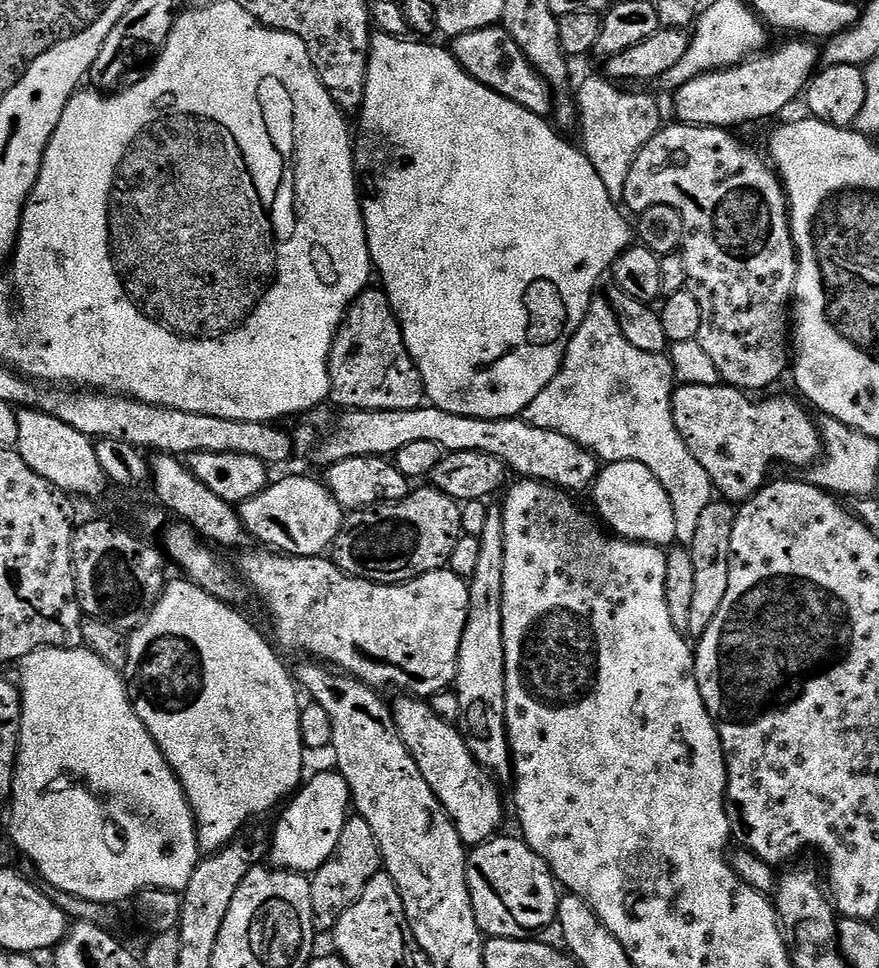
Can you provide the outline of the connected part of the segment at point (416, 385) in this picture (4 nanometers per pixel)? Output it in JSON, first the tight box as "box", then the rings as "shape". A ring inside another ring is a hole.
{"box":[328,287,425,410],"shape":[[[375,287],[361,292],[360,297],[348,307],[348,313],[336,332],[332,353],[328,356],[328,377],[332,383],[330,400],[331,403],[341,404],[339,407],[344,410],[414,410],[425,403],[424,383],[418,366],[406,346],[400,323],[390,306],[387,294]]]}

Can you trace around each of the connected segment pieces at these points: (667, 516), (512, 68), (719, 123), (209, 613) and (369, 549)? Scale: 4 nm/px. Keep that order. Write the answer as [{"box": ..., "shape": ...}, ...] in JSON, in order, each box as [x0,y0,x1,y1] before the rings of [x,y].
[{"box":[590,462,676,546],"shape":[[[642,462],[604,464],[590,489],[591,496],[596,503],[595,515],[620,539],[657,546],[676,544],[674,506],[670,502],[670,494],[662,490],[662,482],[658,482]]]},{"box":[450,26,554,118],"shape":[[[493,26],[491,28],[483,28],[482,30],[474,30],[470,34],[462,34],[455,37],[451,41],[450,51],[452,57],[457,60],[464,68],[468,75],[473,76],[479,84],[485,84],[487,88],[492,88],[499,96],[504,96],[508,100],[512,100],[518,106],[522,106],[526,110],[530,110],[534,114],[548,118],[554,112],[554,93],[542,77],[534,70],[534,66],[526,58],[526,54],[522,54],[522,50],[518,46],[518,42],[514,42],[514,38],[510,38],[510,34],[502,26]]]},{"box":[674,38,818,130],"shape":[[[792,38],[781,48],[765,50],[739,66],[717,68],[682,86],[674,94],[675,119],[682,124],[699,128],[727,128],[736,130],[739,124],[752,124],[755,120],[768,120],[783,108],[801,99],[818,68],[818,48],[815,43]]]},{"box":[126,579,306,854],"shape":[[[179,579],[173,584],[172,581],[165,583],[164,592],[160,595],[159,602],[152,608],[151,614],[143,617],[140,627],[127,637],[126,683],[138,718],[142,718],[146,730],[150,730],[150,738],[154,738],[158,750],[163,754],[164,763],[170,765],[174,770],[174,774],[186,794],[188,804],[192,807],[192,817],[196,819],[196,840],[200,844],[200,851],[204,854],[211,854],[219,848],[227,846],[245,825],[252,822],[247,822],[247,820],[252,820],[255,816],[270,811],[275,804],[277,806],[283,805],[299,789],[305,779],[304,756],[306,757],[306,749],[302,742],[302,730],[298,728],[302,699],[300,700],[301,693],[298,691],[293,673],[280,661],[279,654],[281,655],[281,653],[273,647],[270,640],[270,645],[268,645],[267,638],[240,613],[240,610],[231,604],[225,604],[217,596],[211,596],[209,592],[202,590],[191,580]]]},{"box":[330,486,462,584],"shape":[[[427,486],[409,491],[404,500],[396,500],[392,504],[378,504],[371,508],[356,510],[347,517],[336,540],[330,549],[330,559],[343,572],[357,576],[363,580],[372,580],[376,584],[404,584],[408,580],[418,578],[422,574],[430,574],[439,568],[448,566],[450,554],[454,554],[454,546],[458,546],[462,530],[461,505],[435,486]]]}]

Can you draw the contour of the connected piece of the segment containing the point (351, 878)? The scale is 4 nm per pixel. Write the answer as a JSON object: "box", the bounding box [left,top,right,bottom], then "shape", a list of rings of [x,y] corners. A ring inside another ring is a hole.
{"box":[310,814,383,934],"shape":[[[355,814],[349,815],[342,826],[338,846],[334,846],[334,854],[330,854],[330,858],[326,858],[320,869],[310,876],[310,906],[317,933],[331,934],[338,926],[338,918],[342,918],[342,914],[362,898],[370,878],[377,876],[383,867],[382,850],[378,838],[374,838],[374,830],[370,830],[370,822]]]}

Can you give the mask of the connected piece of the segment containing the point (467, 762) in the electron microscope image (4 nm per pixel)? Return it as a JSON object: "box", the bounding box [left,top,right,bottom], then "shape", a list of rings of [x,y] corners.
{"box":[394,694,504,845],"shape":[[[404,694],[397,700],[400,701],[394,704],[394,715],[402,742],[410,750],[414,762],[418,762],[422,778],[426,778],[438,802],[442,802],[465,845],[485,844],[487,840],[493,839],[501,831],[500,823],[504,820],[501,785],[494,782],[493,777],[474,758],[474,754],[470,754],[463,731],[455,723],[444,721],[432,712],[430,704],[423,699]]]}

